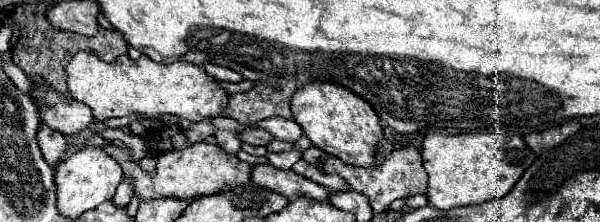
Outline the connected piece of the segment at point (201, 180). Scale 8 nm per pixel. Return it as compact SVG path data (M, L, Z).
M198 142L182 150L164 152L158 156L156 174L150 174L140 168L138 162L132 160L128 148L116 148L114 144L106 144L104 152L110 154L124 170L124 176L134 186L134 194L138 200L152 200L152 198L194 198L198 194L216 194L228 186L238 186L250 182L250 166L240 162L236 156L222 152L214 144Z

